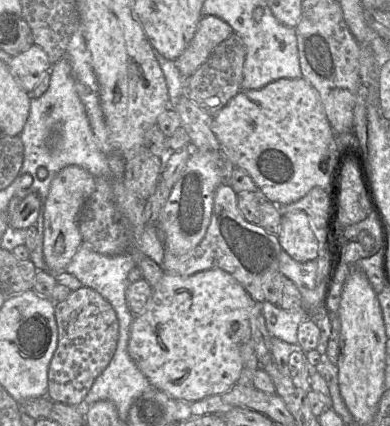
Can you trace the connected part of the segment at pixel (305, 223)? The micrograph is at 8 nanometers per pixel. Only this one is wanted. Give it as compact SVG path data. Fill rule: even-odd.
M291 211L281 216L278 241L294 260L306 262L318 256L319 242L304 211Z

